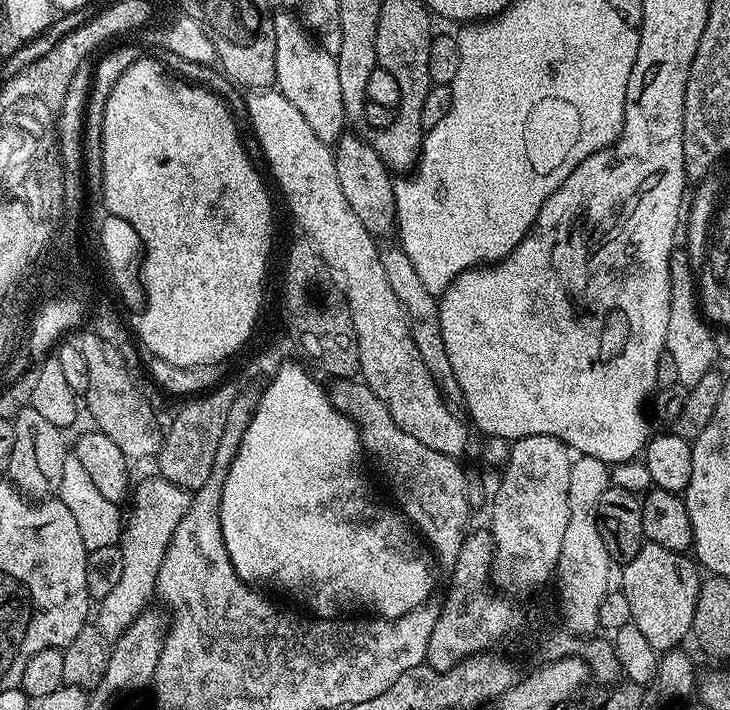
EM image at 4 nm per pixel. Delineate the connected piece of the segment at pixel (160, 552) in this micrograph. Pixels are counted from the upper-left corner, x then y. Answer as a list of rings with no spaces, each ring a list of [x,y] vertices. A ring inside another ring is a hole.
[[[158,474],[146,477],[139,484],[140,481],[135,485],[134,491],[130,496],[132,517],[129,520],[127,517],[118,541],[118,546],[122,550],[122,578],[118,578],[118,583],[114,585],[114,590],[110,590],[110,594],[106,594],[106,598],[99,600],[98,608],[100,608],[100,613],[97,616],[95,613],[94,616],[95,627],[100,629],[101,634],[109,642],[119,640],[120,635],[140,617],[140,613],[151,605],[148,603],[154,600],[156,596],[158,570],[162,570],[162,558],[166,558],[166,550],[170,546],[170,538],[174,534],[178,522],[182,522],[182,518],[186,518],[186,512],[190,510],[192,505],[193,493],[187,492],[185,488],[174,486],[172,482]]]

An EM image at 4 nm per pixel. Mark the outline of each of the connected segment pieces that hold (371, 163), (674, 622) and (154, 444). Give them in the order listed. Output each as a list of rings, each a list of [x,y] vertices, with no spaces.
[[[345,134],[334,145],[338,183],[342,185],[342,194],[350,202],[350,210],[358,214],[362,226],[370,230],[373,236],[383,238],[388,231],[396,228],[396,185],[390,169],[382,162],[374,144],[368,144],[360,136]]]
[[[646,542],[623,568],[620,591],[630,605],[630,621],[657,653],[679,647],[679,643],[691,635],[694,609],[702,583],[697,563],[685,553],[668,551],[656,543]]]
[[[95,330],[81,331],[78,343],[82,358],[86,358],[86,374],[90,374],[90,386],[86,393],[86,412],[92,415],[95,427],[106,438],[111,438],[128,456],[129,461],[155,457],[162,443],[162,424],[156,421],[156,412],[152,404],[143,396],[141,385],[135,384],[118,354]]]

